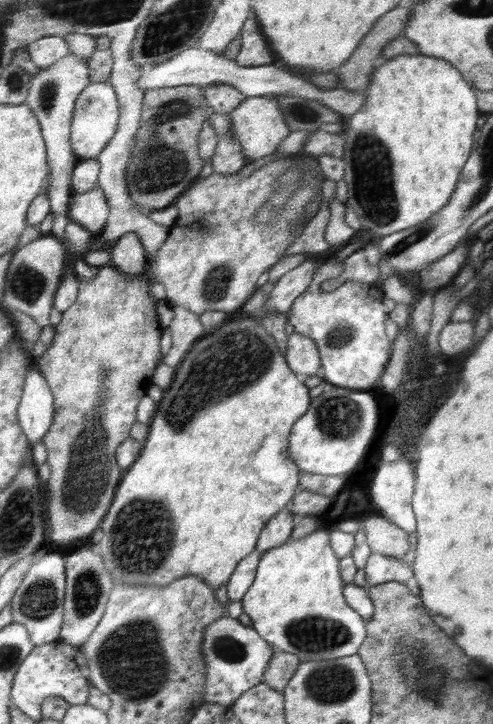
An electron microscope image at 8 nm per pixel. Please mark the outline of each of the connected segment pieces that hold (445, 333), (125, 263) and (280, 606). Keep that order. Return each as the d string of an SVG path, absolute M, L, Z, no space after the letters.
M475 320L450 321L440 331L438 344L445 358L458 354L472 345Z
M130 232L118 238L110 254L110 265L129 278L138 278L140 274L147 274L146 251L138 234Z
M324 529L316 530L312 532L309 536L299 540L293 540L290 538L287 542L284 542L281 546L272 548L272 550L266 550L260 558L258 563L255 578L248 588L244 598L242 598L243 611L247 614L252 621L252 628L260 635L262 638L266 639L276 650L284 651L290 653L294 657L298 657L301 662L312 662L314 660L334 660L334 658L344 658L345 656L352 656L356 654L360 645L366 639L366 623L365 620L352 609L352 607L346 604L344 600L344 595L342 594L345 586L344 579L341 577L341 572L339 569L339 558L336 553L332 550L329 542L330 531Z

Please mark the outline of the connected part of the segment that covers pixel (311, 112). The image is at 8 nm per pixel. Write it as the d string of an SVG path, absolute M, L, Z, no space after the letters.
M270 95L278 102L278 108L286 116L286 124L291 131L316 129L324 123L345 122L346 116L326 107L314 99L304 99L296 95Z

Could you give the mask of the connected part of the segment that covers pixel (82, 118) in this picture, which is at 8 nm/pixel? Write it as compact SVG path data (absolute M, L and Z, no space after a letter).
M109 81L91 83L75 102L70 127L70 150L77 160L96 158L112 140L120 124L120 100Z

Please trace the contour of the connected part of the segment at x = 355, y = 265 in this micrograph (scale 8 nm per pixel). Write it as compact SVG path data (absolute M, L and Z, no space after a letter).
M362 248L342 260L344 261L344 271L338 278L324 280L320 286L322 290L331 292L346 281L373 283L382 275L379 266L372 266L367 261Z

